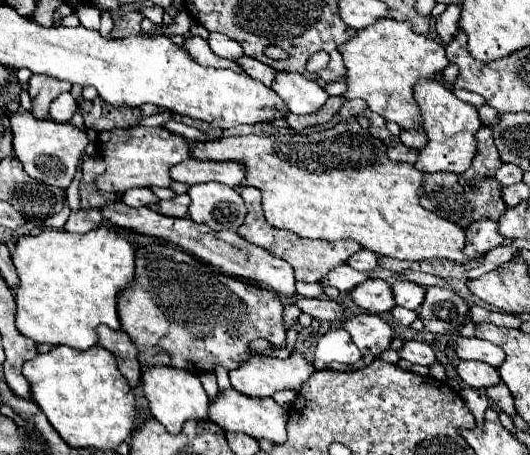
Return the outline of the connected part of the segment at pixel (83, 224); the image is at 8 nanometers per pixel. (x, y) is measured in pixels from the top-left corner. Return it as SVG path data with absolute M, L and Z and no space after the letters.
M77 211L77 213L69 215L65 229L73 231L73 233L89 233L89 231L97 229L99 225L107 225L101 211Z

